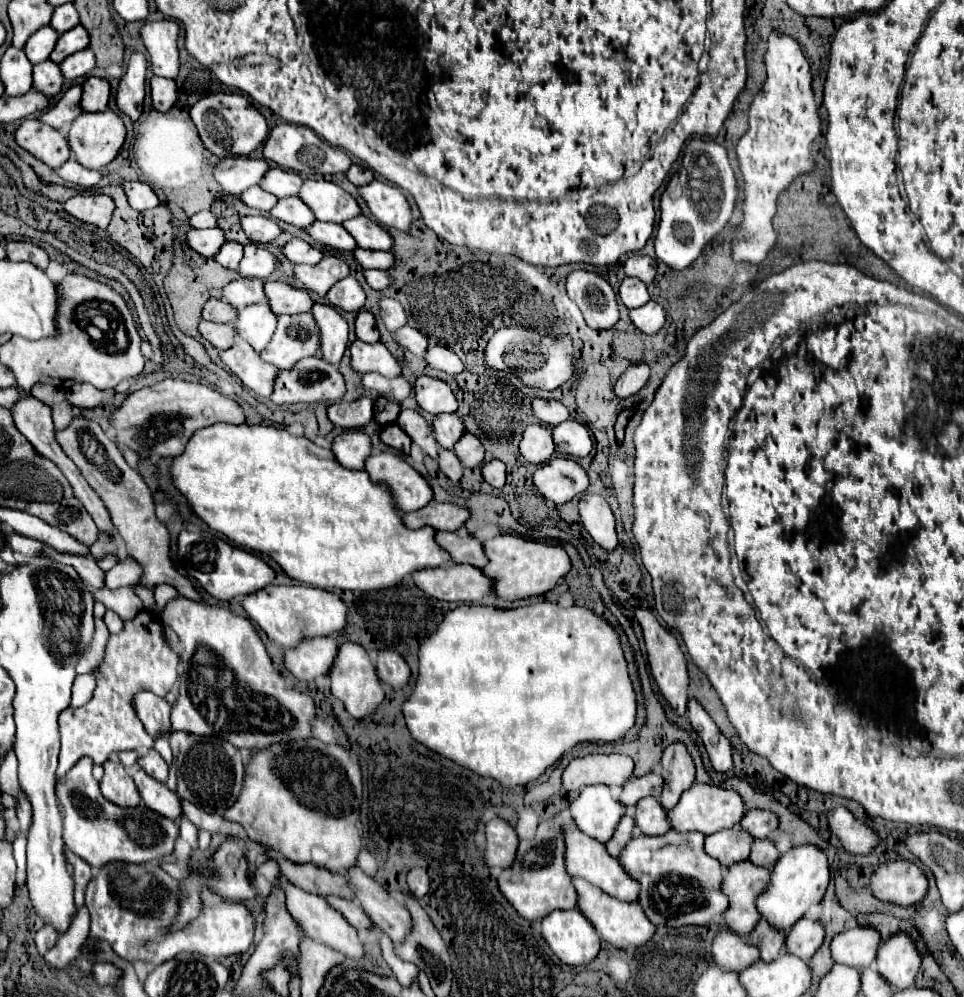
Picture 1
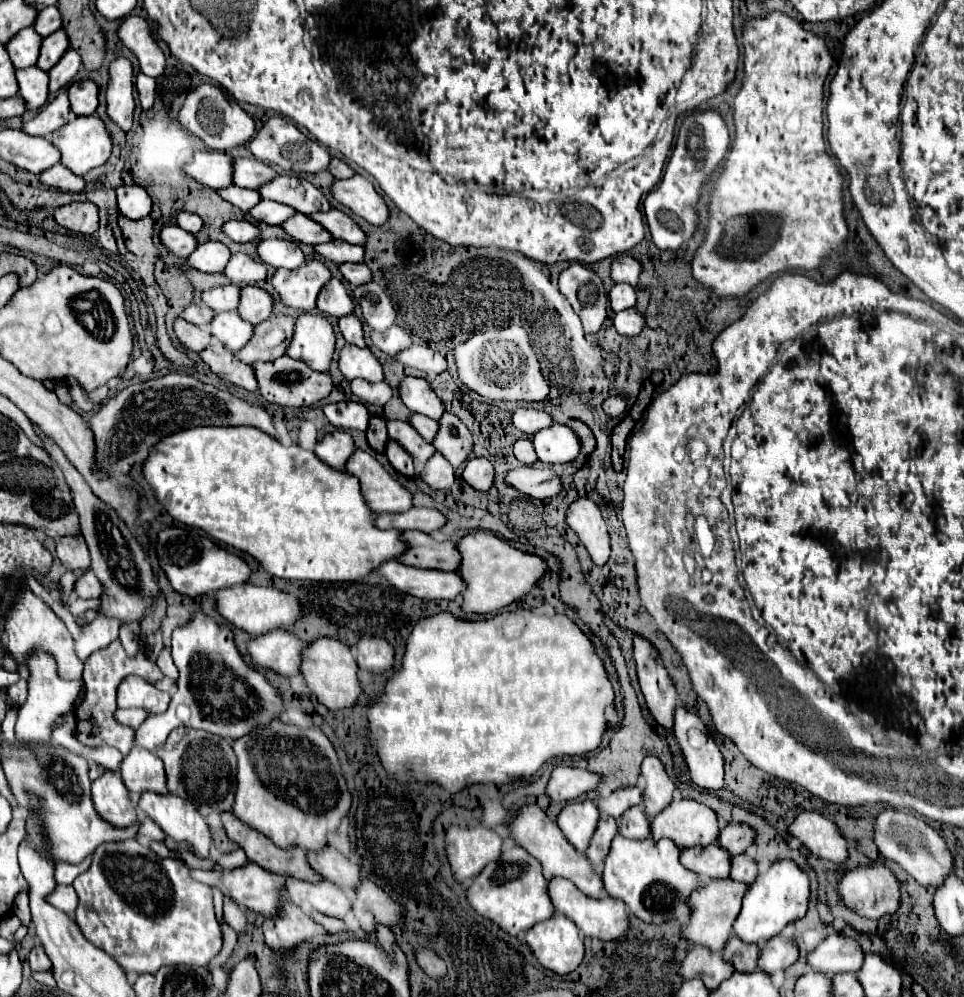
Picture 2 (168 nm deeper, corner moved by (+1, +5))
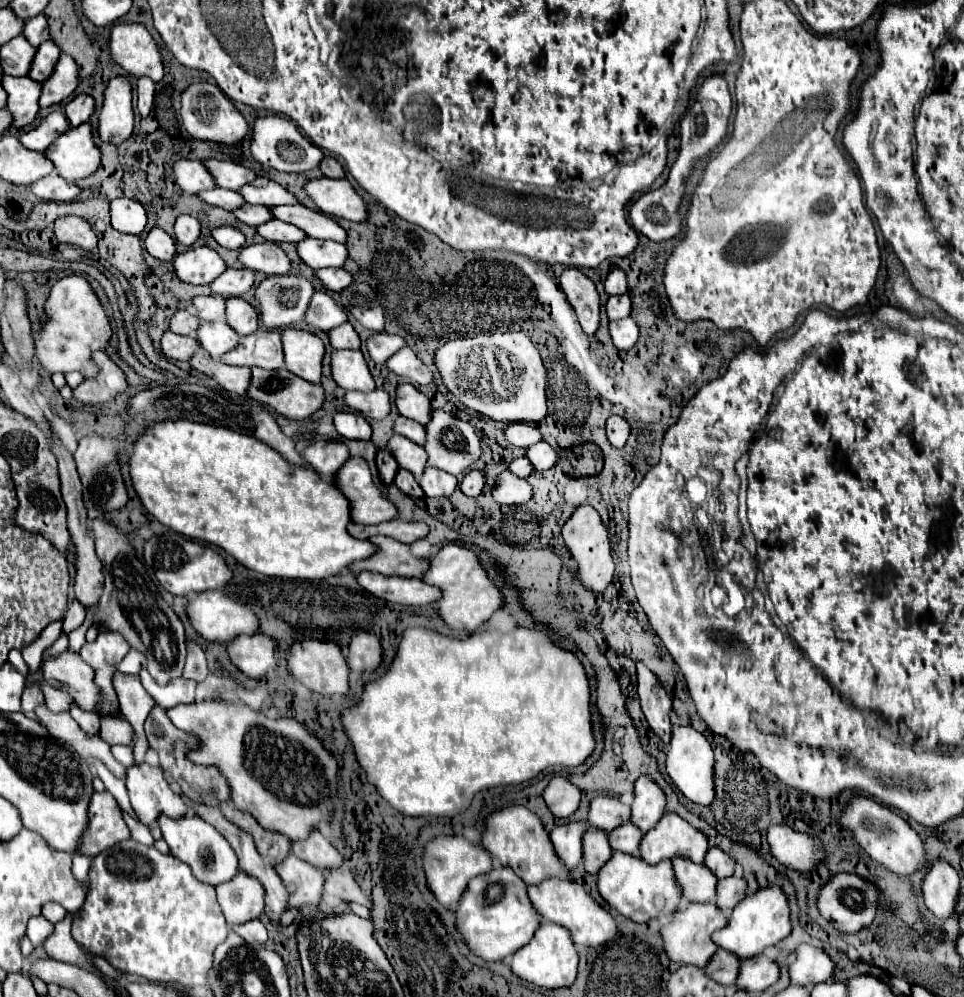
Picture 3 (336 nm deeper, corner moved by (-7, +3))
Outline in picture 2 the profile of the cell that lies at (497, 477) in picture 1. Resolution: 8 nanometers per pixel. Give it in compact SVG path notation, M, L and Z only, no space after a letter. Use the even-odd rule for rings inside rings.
M474 457L466 463L466 469L464 469L462 477L474 489L488 491L494 485L494 465L486 457Z

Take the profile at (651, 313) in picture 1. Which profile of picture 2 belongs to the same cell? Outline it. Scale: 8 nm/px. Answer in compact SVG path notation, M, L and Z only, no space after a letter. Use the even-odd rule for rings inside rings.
M630 307L622 313L616 313L614 319L612 319L616 331L620 335L626 335L626 337L636 337L644 331L646 327L646 317L636 309L636 307Z

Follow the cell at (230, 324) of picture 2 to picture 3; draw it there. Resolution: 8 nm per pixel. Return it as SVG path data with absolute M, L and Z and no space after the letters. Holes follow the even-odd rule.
M212 321L212 323L200 323L196 331L196 341L202 349L210 353L210 357L218 359L220 355L228 353L238 345L238 333L234 333L224 321Z

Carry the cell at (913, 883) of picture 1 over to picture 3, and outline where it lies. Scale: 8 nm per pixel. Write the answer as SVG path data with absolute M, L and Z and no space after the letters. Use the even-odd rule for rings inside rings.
M840 873L840 875L834 875L826 885L820 887L816 905L818 905L820 915L826 921L830 921L840 933L852 935L872 923L876 907L878 907L878 895L880 895L880 891L874 883L864 881L854 873Z

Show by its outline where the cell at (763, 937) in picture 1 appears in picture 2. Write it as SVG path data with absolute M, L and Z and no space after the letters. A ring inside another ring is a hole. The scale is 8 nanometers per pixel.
M730 937L724 949L724 959L734 963L736 971L752 973L758 969L758 955L760 947L756 943L742 943L738 937Z

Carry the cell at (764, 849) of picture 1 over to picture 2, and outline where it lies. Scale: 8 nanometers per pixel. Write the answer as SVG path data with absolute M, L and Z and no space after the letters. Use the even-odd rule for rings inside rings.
M746 853L736 855L732 859L732 871L730 871L732 879L742 881L742 883L752 883L756 879L756 875L758 875L758 863L756 863L756 859L752 859Z

